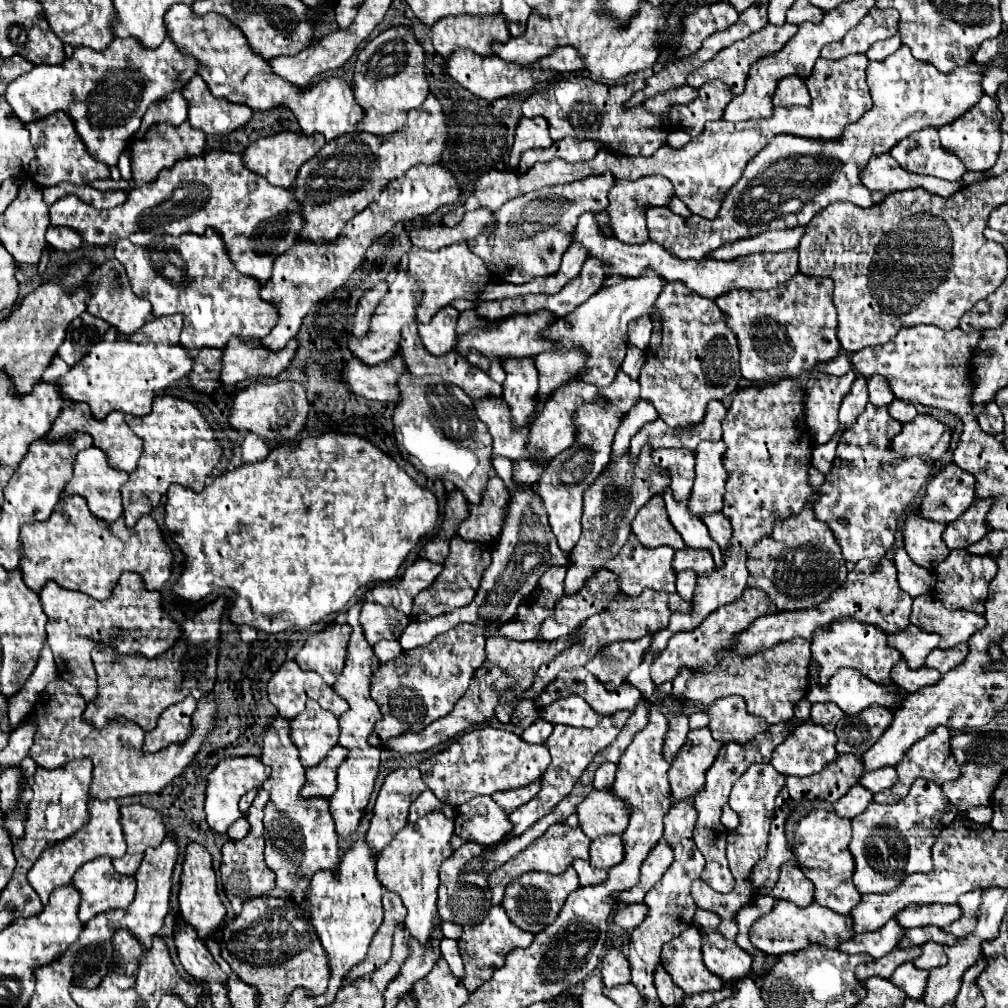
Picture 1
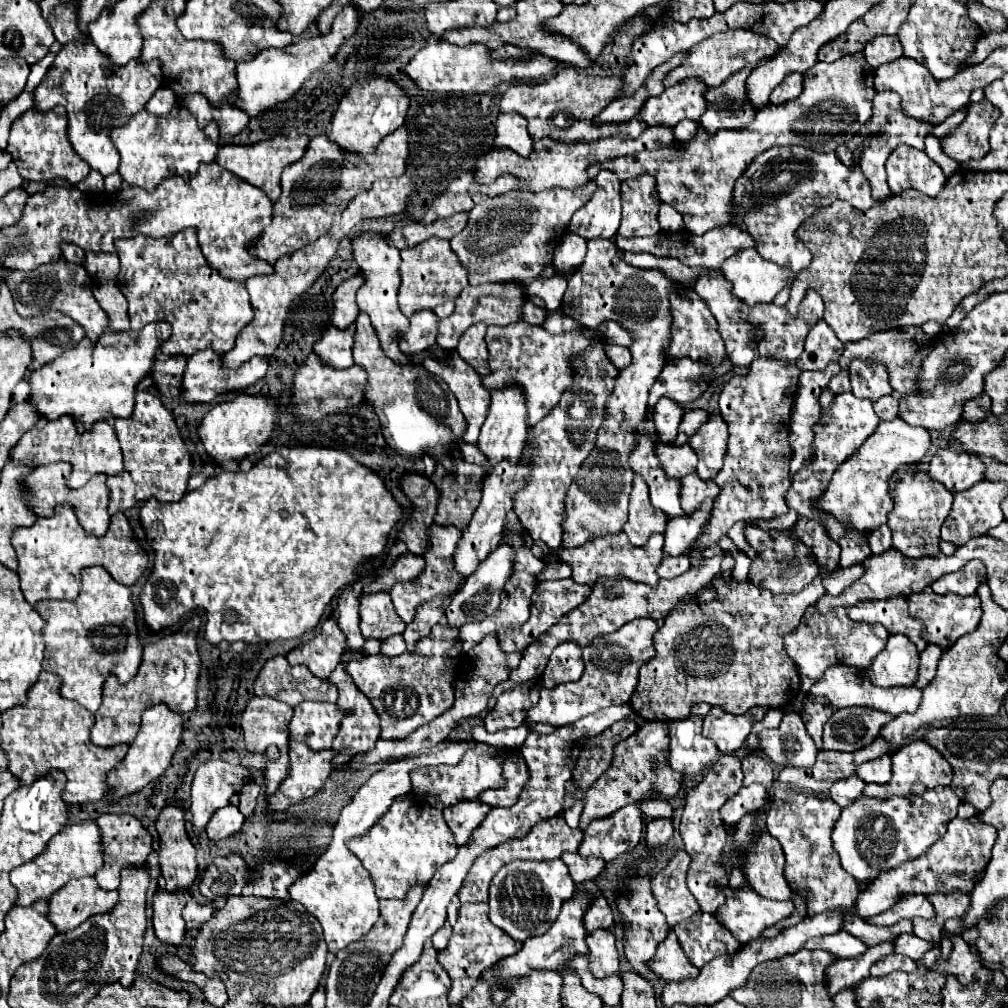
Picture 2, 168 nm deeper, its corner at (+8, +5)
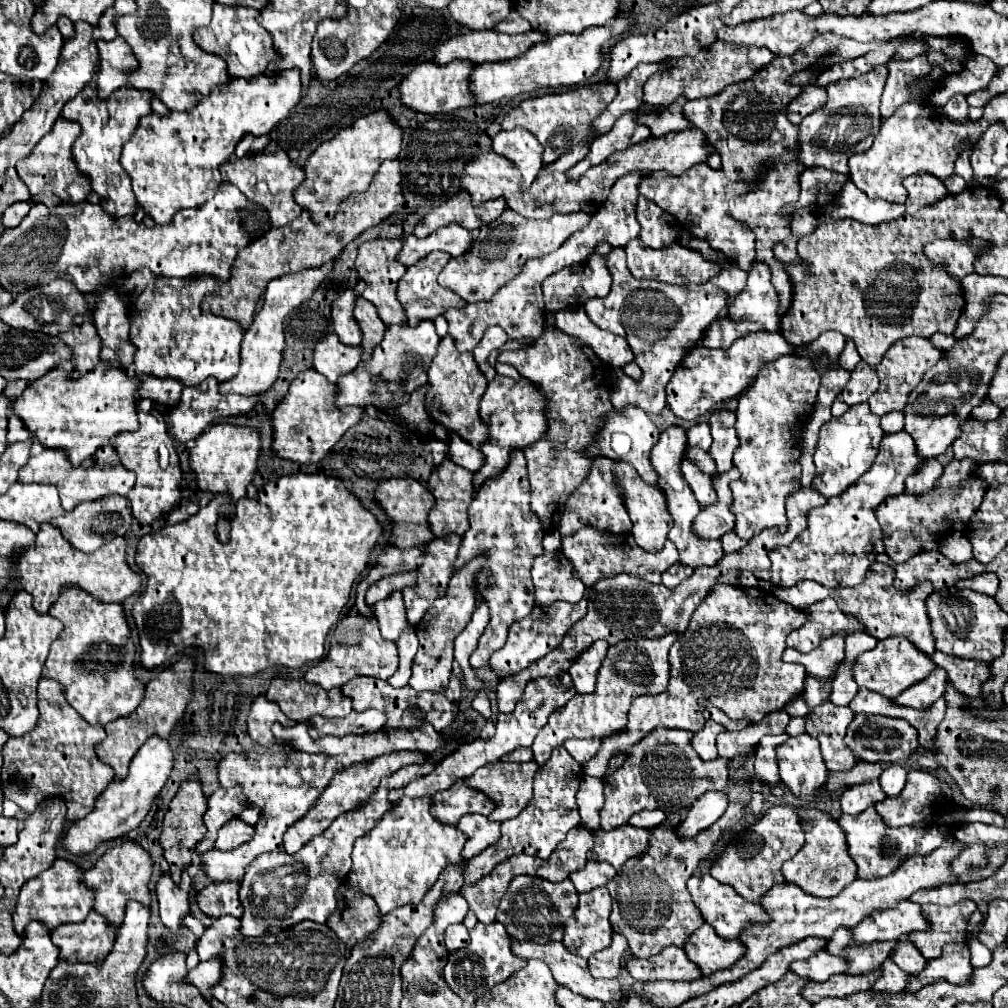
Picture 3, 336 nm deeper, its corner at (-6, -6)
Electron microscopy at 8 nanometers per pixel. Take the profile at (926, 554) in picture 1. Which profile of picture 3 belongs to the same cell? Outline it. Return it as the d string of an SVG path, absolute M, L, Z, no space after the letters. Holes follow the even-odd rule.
M936 458L924 460L922 466L910 478L906 478L906 490L912 494L922 494L930 490L930 486L934 486L940 476L942 476L942 464Z

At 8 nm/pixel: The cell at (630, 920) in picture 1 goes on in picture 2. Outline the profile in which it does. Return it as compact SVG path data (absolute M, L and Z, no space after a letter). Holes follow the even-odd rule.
M596 895L596 903L592 903L592 909L584 917L584 923L590 933L596 929L612 929L616 925L612 907L608 905L608 901L602 895Z

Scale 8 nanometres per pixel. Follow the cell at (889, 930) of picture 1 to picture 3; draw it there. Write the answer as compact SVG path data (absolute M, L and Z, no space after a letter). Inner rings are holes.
M822 950L820 954L814 954L806 960L792 962L788 970L802 978L812 980L812 982L826 982L830 976L842 974L846 970L846 960L836 958L836 956L828 954L826 950Z

